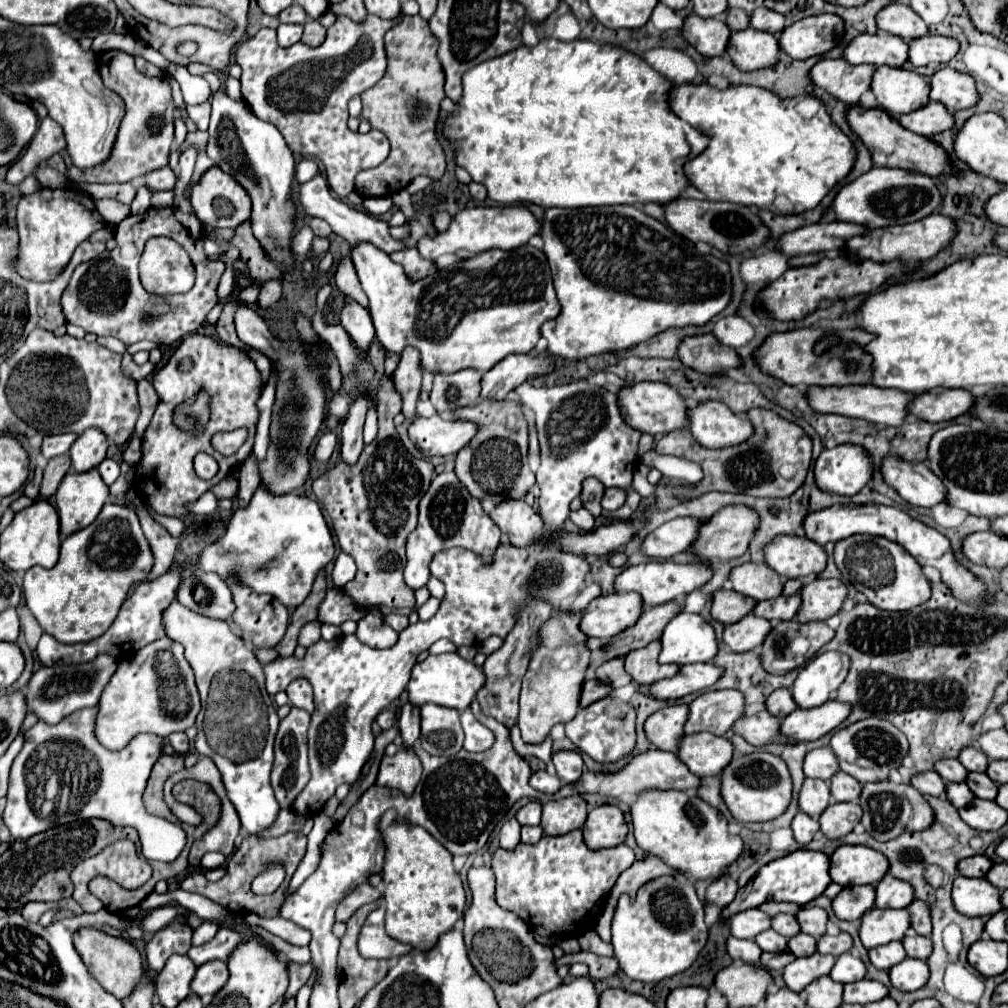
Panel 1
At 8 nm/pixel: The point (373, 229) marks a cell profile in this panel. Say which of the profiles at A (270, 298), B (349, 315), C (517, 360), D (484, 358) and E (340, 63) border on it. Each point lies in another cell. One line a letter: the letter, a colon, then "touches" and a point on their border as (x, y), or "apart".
A: apart
B: apart
C: apart
D: touches (374, 247)
E: touches (331, 189)

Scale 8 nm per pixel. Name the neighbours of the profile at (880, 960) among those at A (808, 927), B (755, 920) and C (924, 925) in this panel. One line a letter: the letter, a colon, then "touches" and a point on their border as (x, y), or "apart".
A: apart
B: apart
C: apart

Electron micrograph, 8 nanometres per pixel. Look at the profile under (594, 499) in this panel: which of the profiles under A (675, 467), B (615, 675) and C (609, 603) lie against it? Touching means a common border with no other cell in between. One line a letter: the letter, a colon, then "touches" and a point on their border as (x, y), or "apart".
A: apart
B: apart
C: apart

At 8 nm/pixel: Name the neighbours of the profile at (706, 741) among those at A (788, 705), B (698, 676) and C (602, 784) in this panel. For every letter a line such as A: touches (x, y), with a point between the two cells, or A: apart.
A: apart
B: apart
C: touches (686, 766)

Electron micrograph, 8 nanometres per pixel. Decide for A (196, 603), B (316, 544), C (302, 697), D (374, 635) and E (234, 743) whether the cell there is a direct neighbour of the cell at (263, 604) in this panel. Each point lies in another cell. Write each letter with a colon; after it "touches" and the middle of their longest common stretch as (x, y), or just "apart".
A: touches (234, 603)
B: touches (263, 593)
C: apart
D: apart
E: touches (246, 641)

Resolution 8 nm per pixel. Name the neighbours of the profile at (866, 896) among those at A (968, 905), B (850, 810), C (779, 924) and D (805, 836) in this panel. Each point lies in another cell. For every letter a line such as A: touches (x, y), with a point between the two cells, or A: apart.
A: apart
B: apart
C: apart
D: apart

